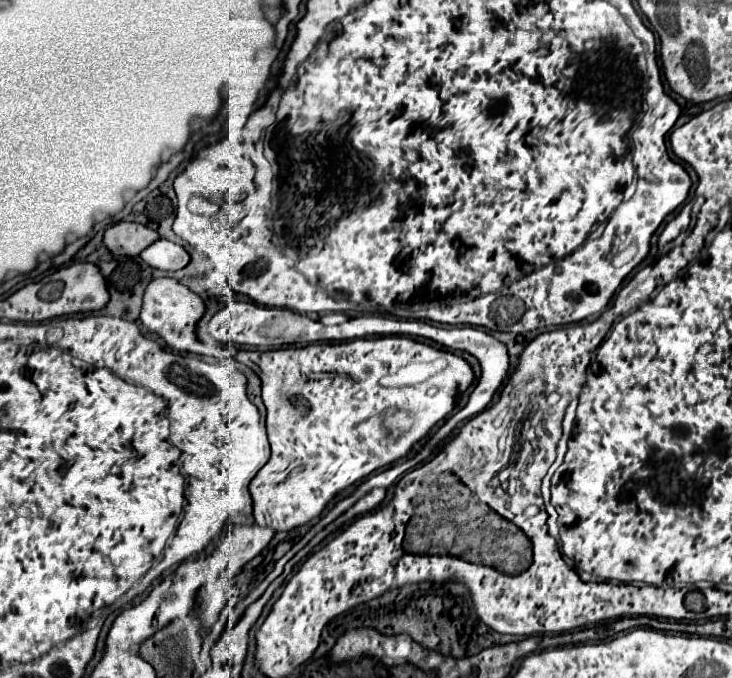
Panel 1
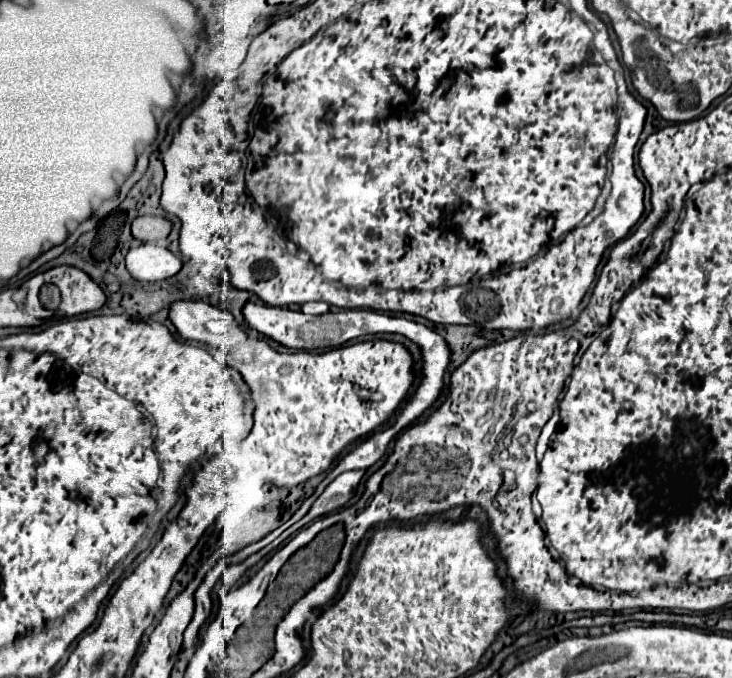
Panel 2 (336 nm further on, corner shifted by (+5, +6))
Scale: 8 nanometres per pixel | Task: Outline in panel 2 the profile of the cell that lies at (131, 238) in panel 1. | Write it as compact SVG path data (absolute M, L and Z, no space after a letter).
M142 215L132 221L132 235L140 241L164 241L170 229L172 223L156 215Z

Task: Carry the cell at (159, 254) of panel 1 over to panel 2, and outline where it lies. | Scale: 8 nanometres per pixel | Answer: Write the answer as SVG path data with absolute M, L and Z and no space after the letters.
M142 243L126 255L126 269L138 281L162 281L176 275L182 261L172 255L166 247L156 243Z

